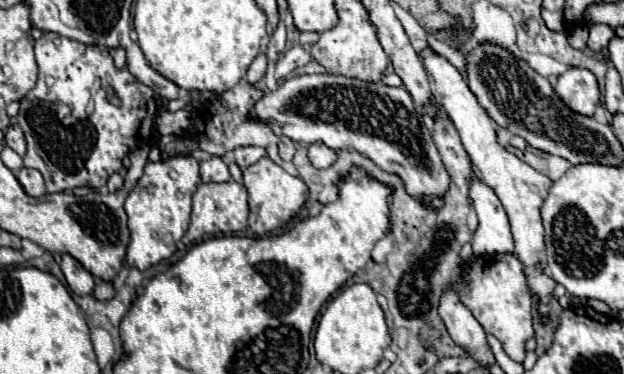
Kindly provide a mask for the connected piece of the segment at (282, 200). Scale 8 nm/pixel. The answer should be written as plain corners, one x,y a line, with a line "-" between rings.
261,158
253,166
243,170
243,184
249,194
249,228
257,234
263,236
279,226
283,226
291,216
299,212
303,202
309,196
309,190
305,182
297,176
291,176
285,172
281,166
277,166
269,158

